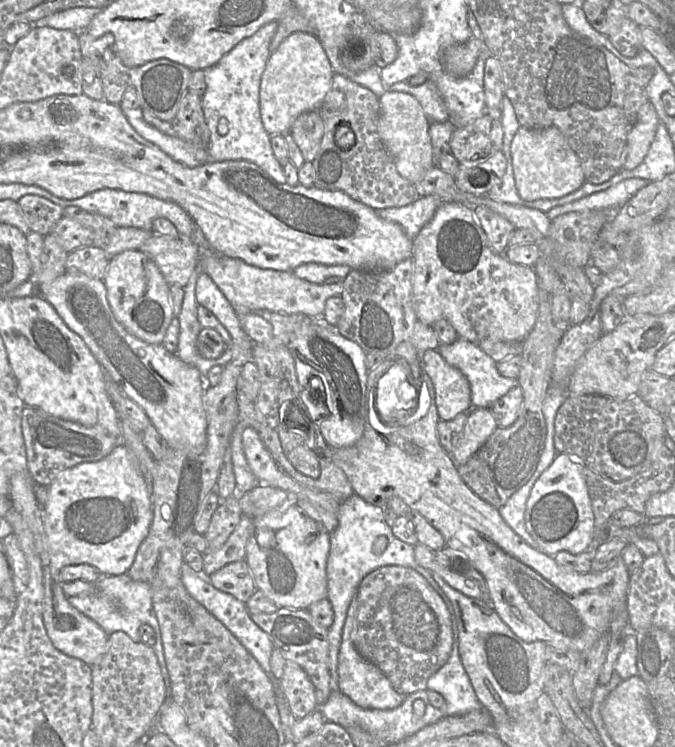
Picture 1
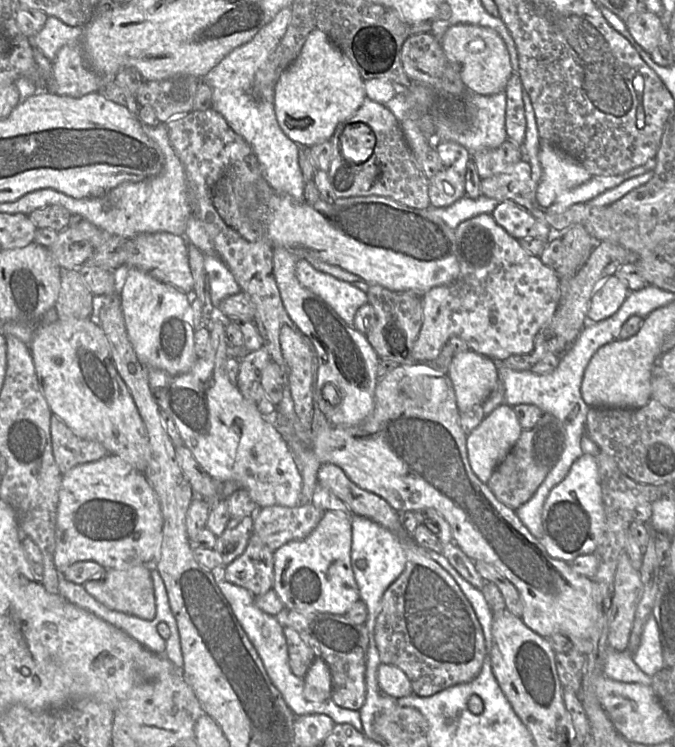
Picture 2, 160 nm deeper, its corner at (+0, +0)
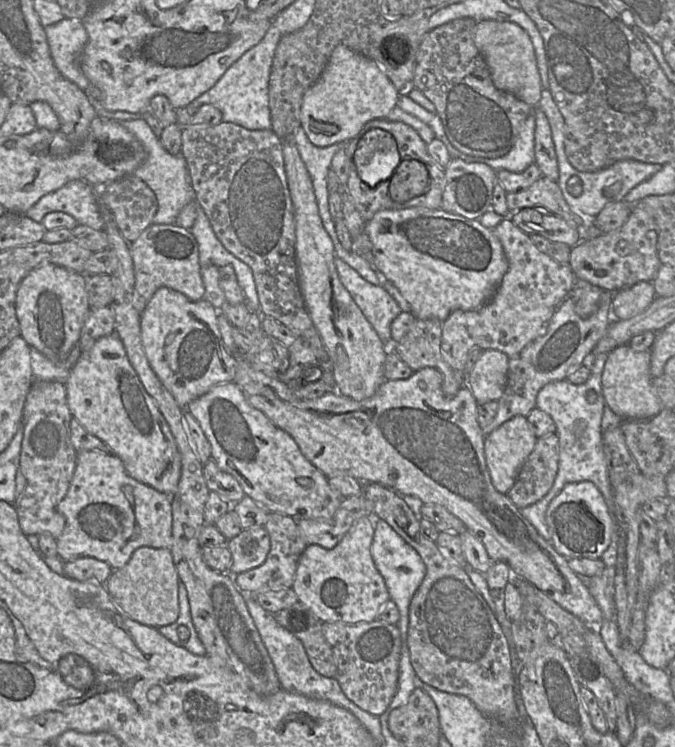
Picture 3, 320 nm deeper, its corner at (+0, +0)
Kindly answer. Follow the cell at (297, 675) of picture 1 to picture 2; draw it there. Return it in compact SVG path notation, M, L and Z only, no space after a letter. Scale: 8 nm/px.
M316 657L303 677L305 699L320 703L331 697L331 672L327 663Z

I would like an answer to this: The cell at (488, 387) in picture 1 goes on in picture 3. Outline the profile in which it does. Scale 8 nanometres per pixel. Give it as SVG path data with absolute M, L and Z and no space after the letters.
M594 353L590 367L590 376L582 384L574 384L568 380L560 380L546 384L538 392L536 407L546 412L556 425L559 437L559 467L552 488L540 501L521 509L522 515L531 523L538 534L550 542L550 534L546 524L546 511L551 501L569 483L590 481L603 494L609 507L611 519L615 521L613 489L609 482L607 465L603 451L603 432L601 420L605 408L602 394L602 371L608 354Z

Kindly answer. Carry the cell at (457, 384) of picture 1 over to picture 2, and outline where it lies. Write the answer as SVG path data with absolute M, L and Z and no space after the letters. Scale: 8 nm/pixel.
M473 351L455 353L447 375L454 387L461 413L483 405L499 382L498 363Z

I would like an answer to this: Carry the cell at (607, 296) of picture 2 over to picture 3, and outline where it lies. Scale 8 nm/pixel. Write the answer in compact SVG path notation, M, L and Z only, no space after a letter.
M638 282L613 293L611 316L613 321L638 316L657 298L651 282Z

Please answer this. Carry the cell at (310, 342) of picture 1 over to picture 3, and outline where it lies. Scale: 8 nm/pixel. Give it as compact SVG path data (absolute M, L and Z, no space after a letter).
M292 137L283 141L284 166L294 209L295 257L301 294L328 354L336 393L362 401L371 397L385 381L384 363L388 349L341 283L335 265L334 244L323 226L311 177Z

